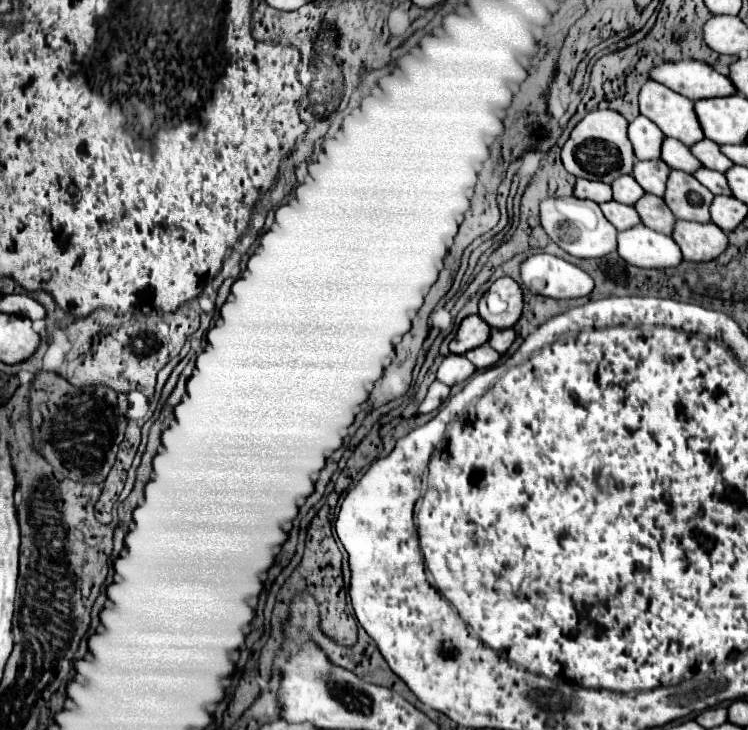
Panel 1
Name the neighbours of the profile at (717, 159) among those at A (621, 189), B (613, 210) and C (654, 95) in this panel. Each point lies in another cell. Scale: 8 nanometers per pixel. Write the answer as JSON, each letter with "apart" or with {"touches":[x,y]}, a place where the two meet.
{"A":"apart","B":"apart","C":{"touches":[696,142]}}

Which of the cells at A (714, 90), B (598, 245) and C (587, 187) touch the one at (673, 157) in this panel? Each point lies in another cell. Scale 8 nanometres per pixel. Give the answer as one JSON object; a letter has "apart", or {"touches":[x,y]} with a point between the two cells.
{"A":"apart","B":"apart","C":"apart"}

